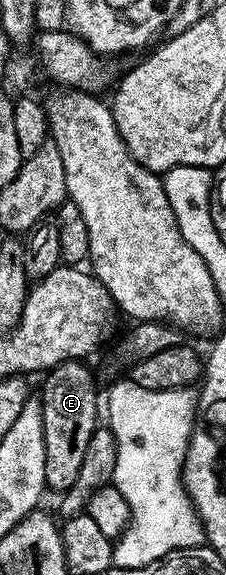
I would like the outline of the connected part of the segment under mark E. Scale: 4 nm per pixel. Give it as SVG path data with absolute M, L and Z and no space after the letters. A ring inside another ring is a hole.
M81 361L58 364L45 375L40 392L43 408L45 471L47 487L58 494L76 484L85 451L98 427L98 394L91 372Z

